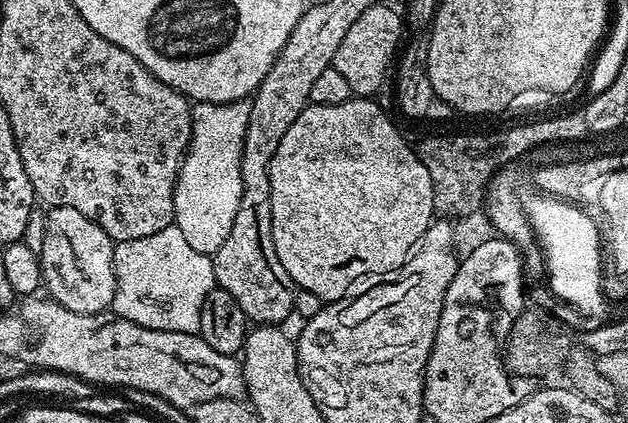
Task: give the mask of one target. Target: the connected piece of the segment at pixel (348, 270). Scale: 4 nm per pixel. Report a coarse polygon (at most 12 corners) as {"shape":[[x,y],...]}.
{"shape":[[370,97],[311,102],[272,241],[323,304],[397,272],[432,177]]}

